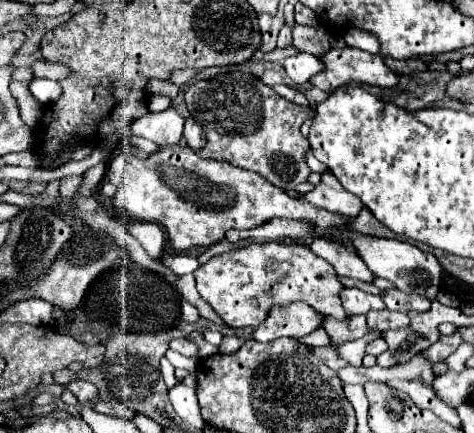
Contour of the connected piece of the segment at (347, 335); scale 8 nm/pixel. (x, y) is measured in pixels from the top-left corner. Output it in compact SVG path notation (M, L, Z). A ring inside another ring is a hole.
M353 315L349 317L347 321L337 321L333 317L327 317L323 321L323 327L325 331L329 333L329 339L331 339L331 347L335 351L339 351L339 347L347 341L355 341L363 335L369 333L367 329L367 323L365 323L365 315Z

